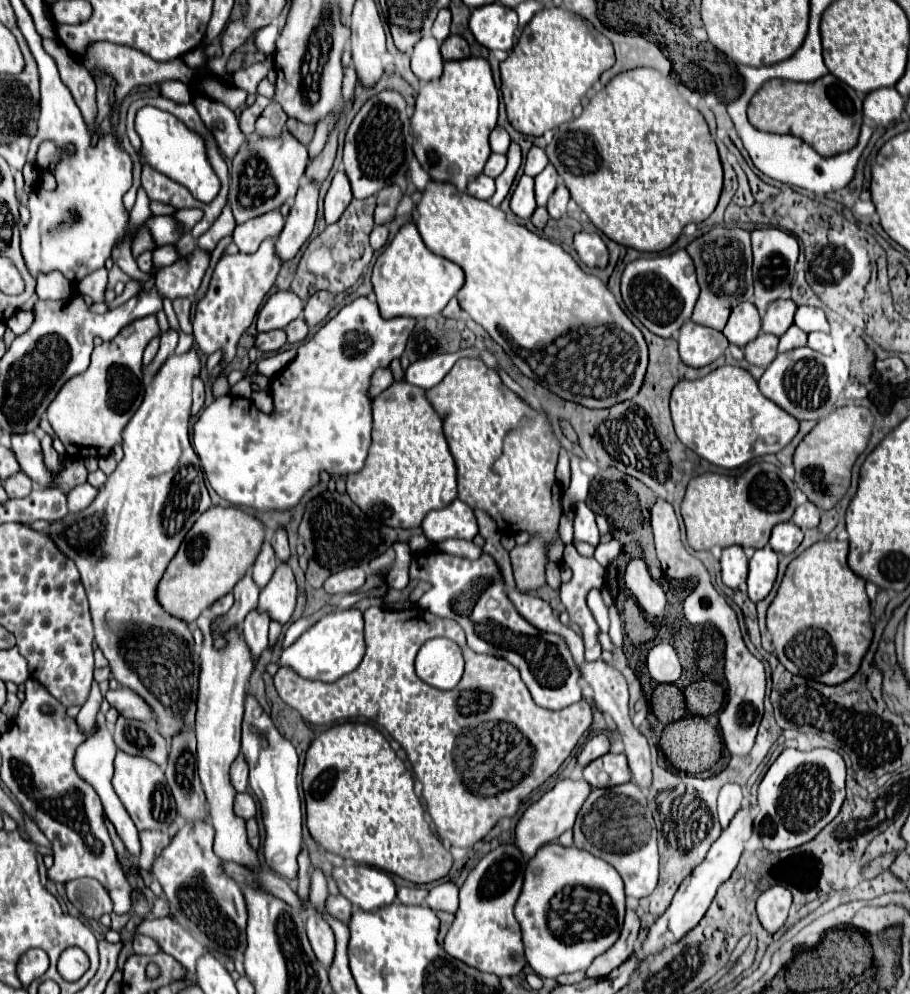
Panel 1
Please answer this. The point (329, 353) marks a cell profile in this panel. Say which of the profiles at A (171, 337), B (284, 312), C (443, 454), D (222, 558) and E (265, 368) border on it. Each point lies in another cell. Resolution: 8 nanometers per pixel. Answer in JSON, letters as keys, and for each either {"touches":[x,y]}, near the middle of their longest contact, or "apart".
{"A":"apart","B":"apart","C":{"touches":[370,440]},"D":{"touches":[236,506]},"E":{"touches":[287,363]}}

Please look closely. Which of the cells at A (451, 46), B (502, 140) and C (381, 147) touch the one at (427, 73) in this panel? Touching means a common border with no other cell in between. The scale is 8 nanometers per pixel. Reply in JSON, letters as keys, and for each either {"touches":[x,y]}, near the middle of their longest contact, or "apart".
{"A":{"touches":[441,53]},"B":"apart","C":"apart"}

